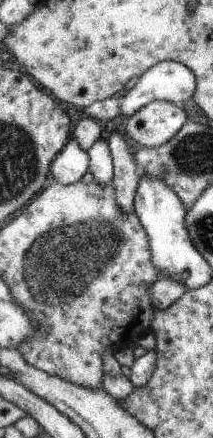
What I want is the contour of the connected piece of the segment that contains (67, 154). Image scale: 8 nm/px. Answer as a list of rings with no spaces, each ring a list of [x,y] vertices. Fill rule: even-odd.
[[[70,139],[64,146],[62,152],[56,156],[52,162],[52,176],[57,183],[71,185],[80,182],[84,174],[88,172],[90,166],[89,154],[78,140]]]

